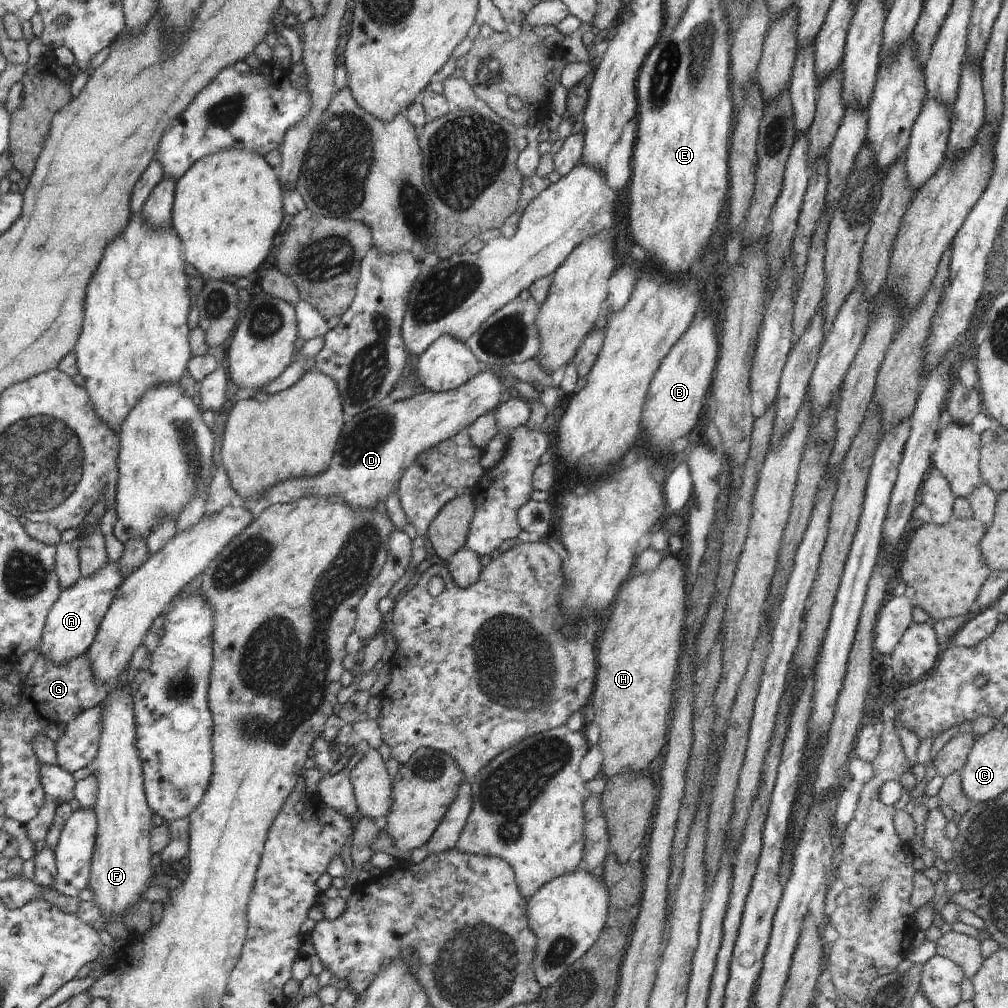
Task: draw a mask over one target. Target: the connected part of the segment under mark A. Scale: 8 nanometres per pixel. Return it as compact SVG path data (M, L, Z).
M117 562L105 564L91 577L80 577L71 587L62 589L59 599L52 605L41 636L40 655L55 665L63 665L82 656L95 639L100 621L112 602L116 589L124 580Z

